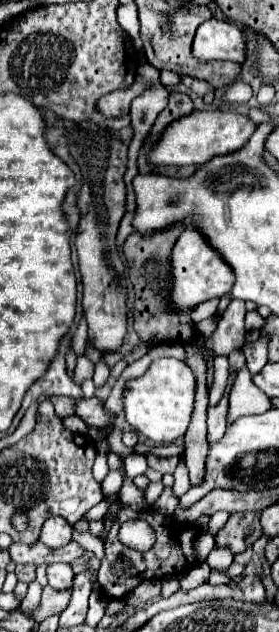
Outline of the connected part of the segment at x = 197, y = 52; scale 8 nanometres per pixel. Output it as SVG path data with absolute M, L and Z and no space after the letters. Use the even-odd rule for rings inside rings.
M211 17L201 23L195 41L193 55L199 61L245 61L245 39L243 31L233 21Z

